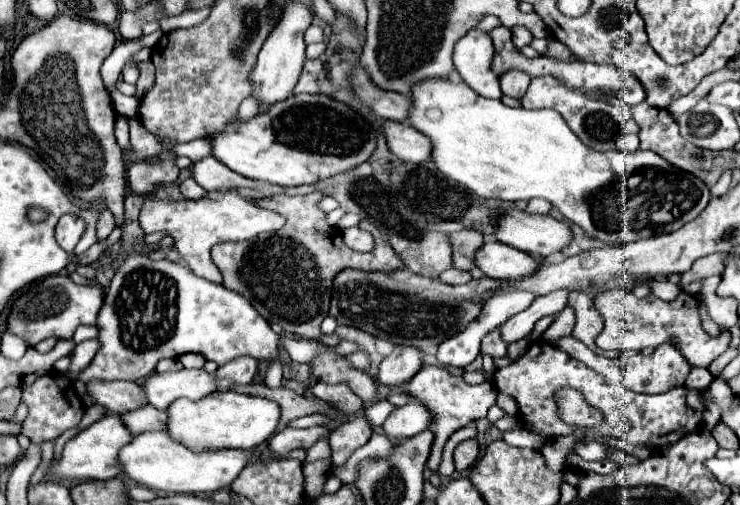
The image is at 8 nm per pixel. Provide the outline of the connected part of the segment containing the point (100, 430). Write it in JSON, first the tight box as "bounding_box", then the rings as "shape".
{"bounding_box":[46,414,130,480],"shape":[[[114,414],[104,416],[102,420],[94,422],[86,430],[82,430],[78,436],[66,442],[62,456],[50,462],[46,478],[50,480],[110,480],[120,476],[118,472],[118,452],[126,440],[130,440],[130,432],[126,432],[126,426],[122,420]]]}

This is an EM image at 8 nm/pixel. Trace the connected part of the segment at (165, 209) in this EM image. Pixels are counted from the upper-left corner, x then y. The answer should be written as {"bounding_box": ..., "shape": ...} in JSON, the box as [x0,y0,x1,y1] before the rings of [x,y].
{"bounding_box":[140,190,284,284],"shape":[[[220,190],[220,196],[204,196],[198,200],[160,200],[148,196],[140,210],[140,226],[144,234],[166,232],[174,238],[174,246],[186,260],[190,270],[210,282],[220,284],[222,276],[210,258],[210,248],[226,240],[250,240],[260,232],[276,232],[284,226],[284,218],[272,210],[262,210],[242,198],[236,190]]]}

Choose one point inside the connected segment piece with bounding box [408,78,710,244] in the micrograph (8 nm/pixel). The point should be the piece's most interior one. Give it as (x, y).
(500, 152)

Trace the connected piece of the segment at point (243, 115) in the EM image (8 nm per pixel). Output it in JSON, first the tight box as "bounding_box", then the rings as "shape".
{"bounding_box":[238,96,258,120],"shape":[[[254,96],[246,98],[246,100],[240,104],[238,114],[240,114],[240,120],[248,120],[248,118],[256,116],[256,114],[258,114],[258,100],[254,100]]]}

